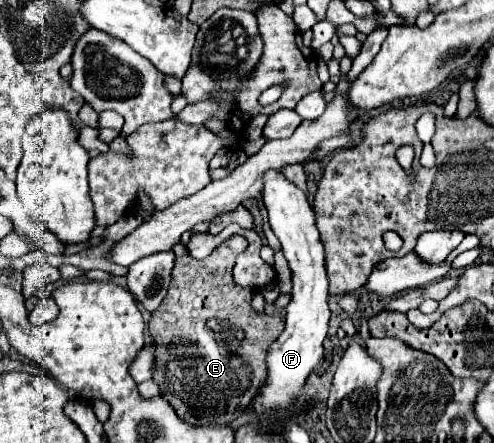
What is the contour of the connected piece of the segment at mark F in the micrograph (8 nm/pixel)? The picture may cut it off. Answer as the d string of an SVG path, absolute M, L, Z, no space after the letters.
M267 171L263 175L263 205L269 215L269 225L283 245L283 255L293 273L291 301L285 307L287 325L281 337L271 345L267 355L267 381L257 397L253 409L259 419L269 419L279 413L289 413L293 399L299 395L307 375L317 367L323 357L323 339L327 335L327 323L331 317L329 309L329 279L325 271L325 249L315 225L315 213L305 193L285 179L279 171Z

